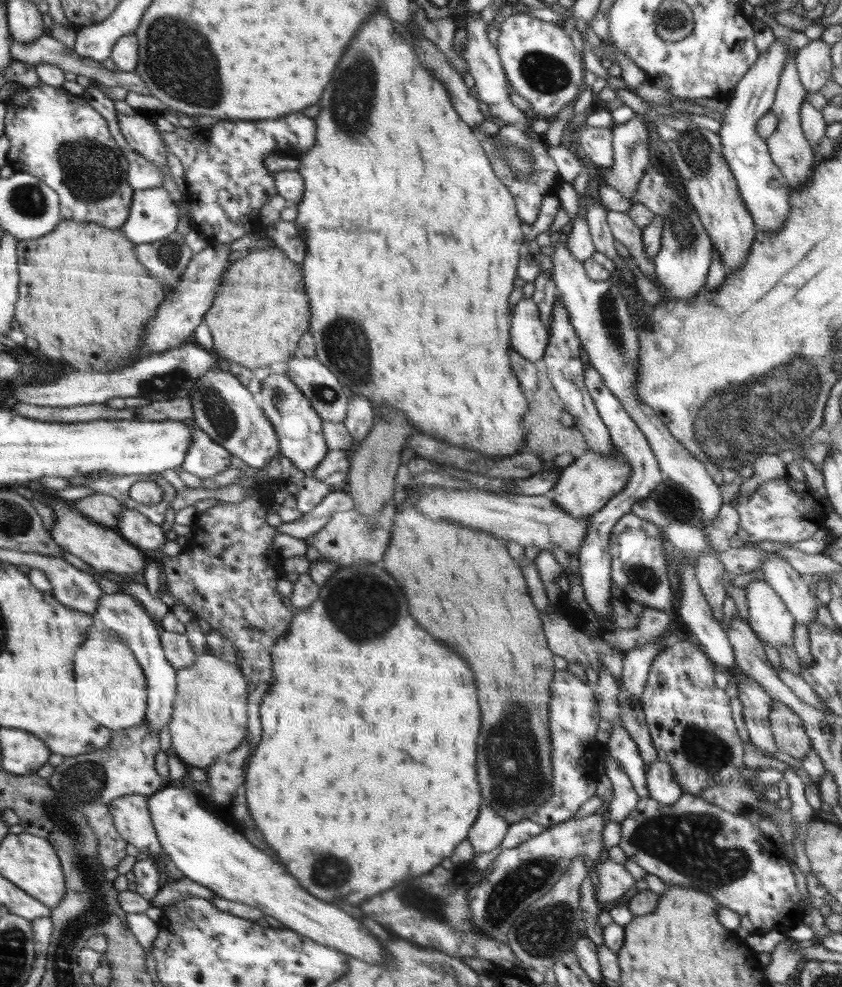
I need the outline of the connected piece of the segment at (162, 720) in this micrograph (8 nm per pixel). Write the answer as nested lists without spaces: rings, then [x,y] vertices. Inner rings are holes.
[[[105,594],[100,598],[100,604],[92,614],[95,620],[104,624],[107,628],[114,630],[121,641],[125,642],[132,649],[134,656],[141,663],[146,676],[149,679],[149,709],[146,711],[147,726],[151,730],[160,732],[164,726],[171,722],[173,716],[174,694],[177,694],[177,672],[167,658],[164,658],[161,638],[158,638],[156,624],[148,618],[148,612],[142,607],[141,602],[134,597],[117,594]]]

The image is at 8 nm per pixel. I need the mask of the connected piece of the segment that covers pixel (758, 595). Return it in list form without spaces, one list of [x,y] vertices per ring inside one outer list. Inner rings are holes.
[[[751,581],[750,584],[744,588],[746,591],[746,600],[748,605],[749,617],[747,623],[749,624],[752,632],[754,632],[758,642],[762,643],[762,646],[770,646],[772,650],[780,652],[783,647],[788,647],[791,650],[795,650],[794,643],[794,624],[795,619],[791,613],[786,609],[784,602],[782,602],[780,596],[763,581]]]

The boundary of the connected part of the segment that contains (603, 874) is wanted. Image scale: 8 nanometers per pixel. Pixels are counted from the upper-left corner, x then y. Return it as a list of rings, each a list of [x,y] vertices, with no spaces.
[[[609,858],[604,863],[597,864],[593,874],[596,881],[596,898],[602,907],[624,896],[626,891],[636,884],[636,879],[623,864]]]

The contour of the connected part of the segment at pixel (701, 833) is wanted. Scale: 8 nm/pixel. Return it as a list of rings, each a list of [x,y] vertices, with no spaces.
[[[683,793],[676,802],[672,804],[662,804],[652,797],[640,799],[637,802],[637,807],[621,822],[621,834],[622,839],[618,843],[618,848],[622,848],[627,860],[630,862],[636,862],[638,866],[641,866],[650,874],[658,876],[667,885],[671,886],[683,886],[684,888],[693,888],[700,892],[709,894],[719,906],[726,906],[730,910],[738,913],[740,918],[740,928],[745,928],[750,934],[762,935],[771,930],[776,932],[786,933],[791,926],[796,926],[796,923],[802,923],[804,918],[805,909],[802,907],[802,898],[800,897],[800,891],[796,889],[796,879],[794,873],[790,869],[788,860],[786,860],[783,849],[776,845],[770,837],[764,835],[758,823],[754,824],[750,822],[746,817],[738,816],[724,810],[718,805],[712,804],[710,801],[704,800],[702,797],[692,795],[691,793]]]

